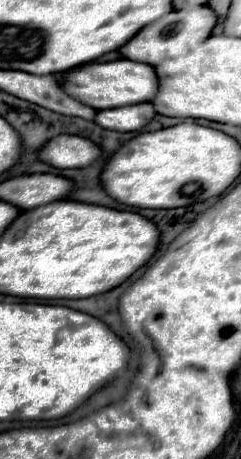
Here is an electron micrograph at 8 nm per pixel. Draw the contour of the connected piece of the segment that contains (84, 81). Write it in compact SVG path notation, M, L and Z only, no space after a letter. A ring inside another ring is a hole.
M120 59L110 63L88 63L86 67L78 67L66 75L66 91L70 95L94 109L114 109L114 107L126 107L136 103L148 103L152 101L158 91L158 75L156 69L148 63Z

